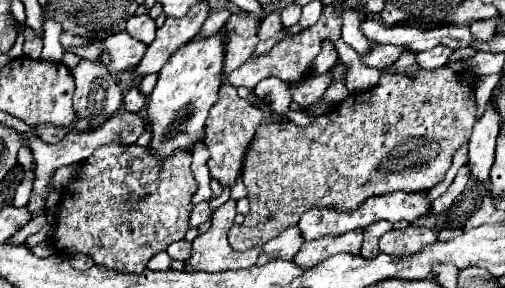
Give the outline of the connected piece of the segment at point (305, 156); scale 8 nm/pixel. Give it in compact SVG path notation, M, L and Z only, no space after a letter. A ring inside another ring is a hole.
M406 51L392 65L400 69L400 73L386 71L376 87L364 93L348 95L338 105L338 109L328 115L316 117L306 127L298 127L292 121L282 121L260 125L256 129L242 171L242 179L248 189L250 211L242 227L232 225L228 231L228 241L232 249L246 251L264 245L286 227L298 225L302 213L314 207L356 211L368 197L386 195L394 191L428 191L444 179L452 163L454 151L464 143L464 139L470 137L470 131L476 121L474 87L464 83L462 75L450 71L450 67L446 65L432 71L420 69L414 57L416 53ZM404 69L412 69L414 73L418 73L418 77L406 77L402 73Z

